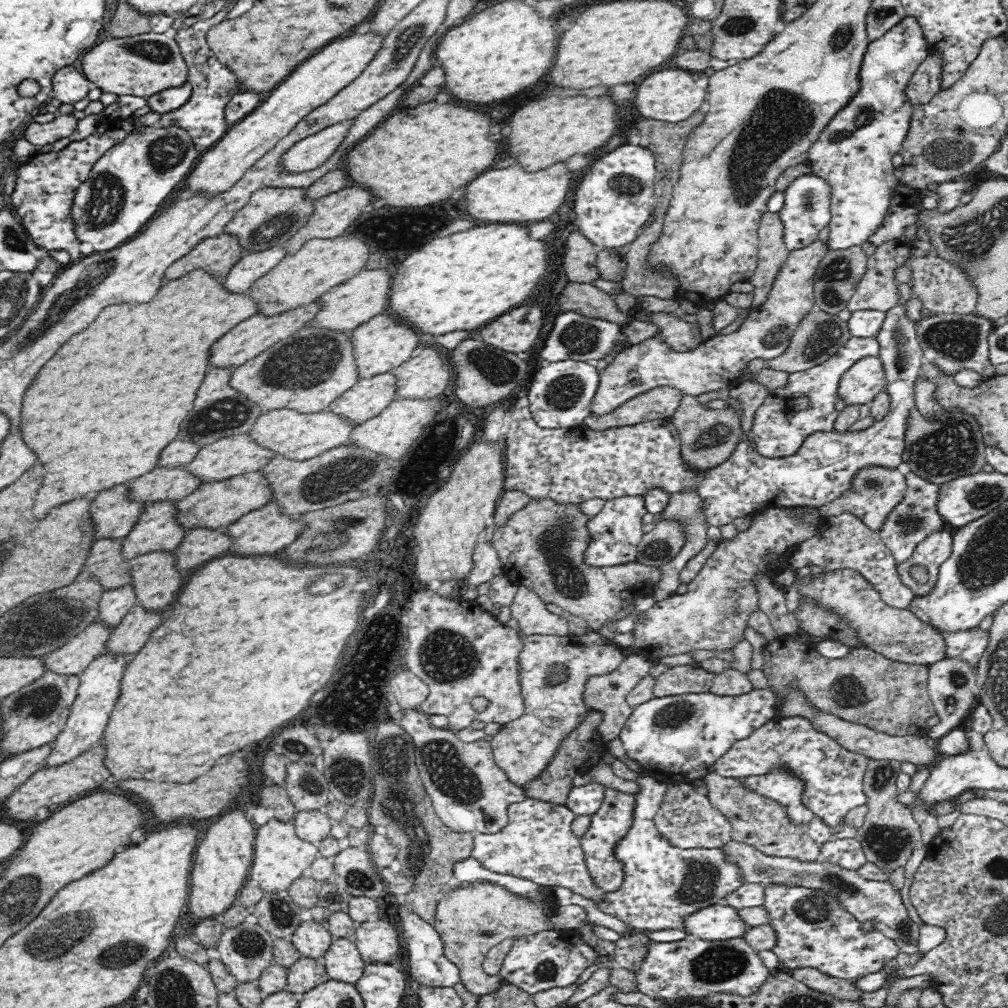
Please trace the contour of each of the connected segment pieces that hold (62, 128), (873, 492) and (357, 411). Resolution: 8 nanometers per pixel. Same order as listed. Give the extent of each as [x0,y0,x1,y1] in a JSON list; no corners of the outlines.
[[22,113,80,148],[822,469,907,532],[330,370,399,424]]

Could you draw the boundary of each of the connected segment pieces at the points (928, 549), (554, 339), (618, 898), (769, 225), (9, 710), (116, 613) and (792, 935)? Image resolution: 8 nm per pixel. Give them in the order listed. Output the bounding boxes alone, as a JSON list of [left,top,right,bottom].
[[895,527,954,597],[540,312,633,363],[600,775,747,933],[749,212,789,308],[2,668,81,756],[99,583,139,626],[764,882,899,984]]

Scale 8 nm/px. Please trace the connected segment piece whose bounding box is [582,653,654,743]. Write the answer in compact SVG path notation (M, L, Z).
M625 653L624 660L616 670L606 674L594 673L586 677L583 686L582 700L584 706L586 706L589 711L604 711L604 718L598 730L603 743L607 743L618 737L626 721L632 716L634 708L628 704L627 696L632 692L633 688L638 686L642 678L649 676L648 670L650 670L653 664L654 662L642 655Z

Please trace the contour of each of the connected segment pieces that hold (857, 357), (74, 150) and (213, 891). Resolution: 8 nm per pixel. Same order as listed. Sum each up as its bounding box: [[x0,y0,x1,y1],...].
[[753,337,881,457],[11,126,129,262],[189,809,256,924]]

